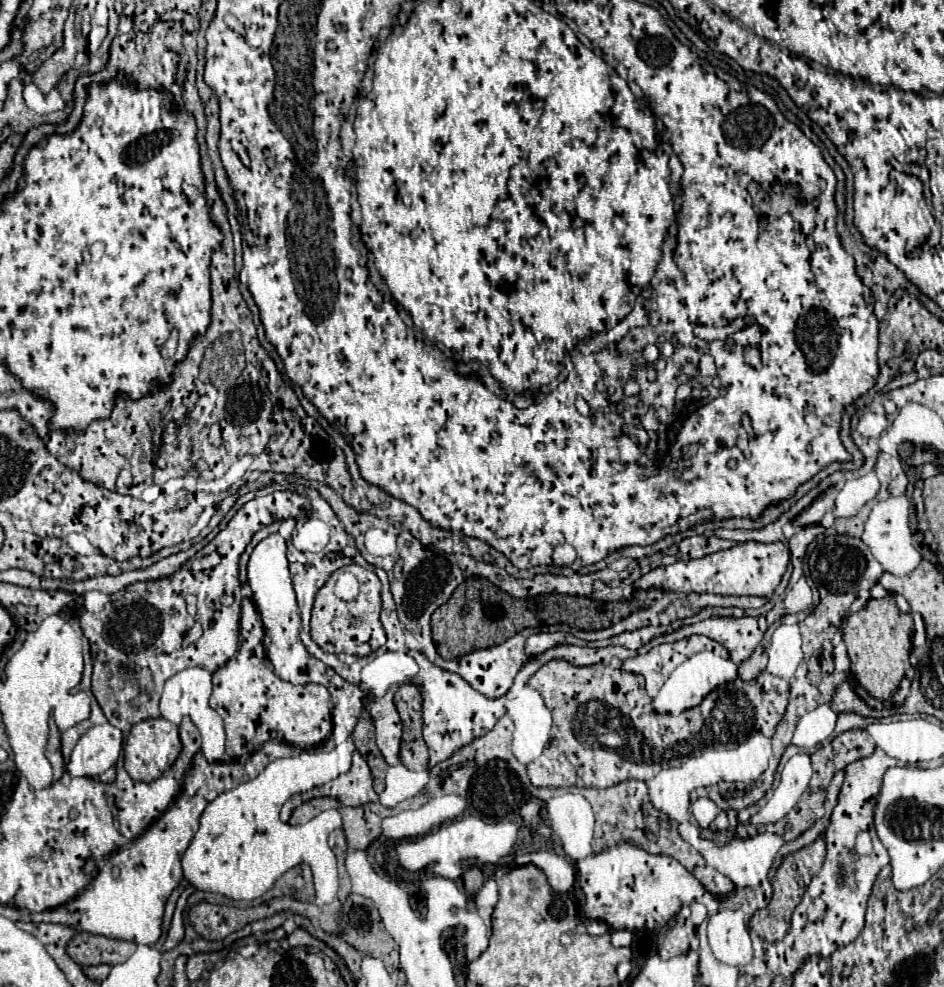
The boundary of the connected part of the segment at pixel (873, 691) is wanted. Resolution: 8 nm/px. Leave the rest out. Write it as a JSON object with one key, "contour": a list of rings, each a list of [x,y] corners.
{"contour":[[[894,596],[882,598],[882,600],[868,600],[868,604],[856,612],[850,614],[846,626],[844,626],[844,642],[848,646],[848,656],[850,656],[850,670],[854,674],[854,678],[858,680],[858,684],[862,688],[866,688],[870,692],[870,696],[878,698],[878,700],[890,700],[892,694],[898,690],[900,680],[904,678],[906,670],[910,668],[910,648],[912,648],[912,618],[910,614],[904,614],[898,610]]]}

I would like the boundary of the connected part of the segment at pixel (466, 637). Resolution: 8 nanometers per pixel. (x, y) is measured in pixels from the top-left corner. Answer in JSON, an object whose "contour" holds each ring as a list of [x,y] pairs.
{"contour":[[[468,578],[454,590],[452,598],[432,614],[430,626],[440,656],[452,660],[478,648],[492,648],[496,644],[502,644],[524,628],[540,626],[540,622],[534,614],[532,600],[512,598],[510,594],[502,592],[488,580]]]}

